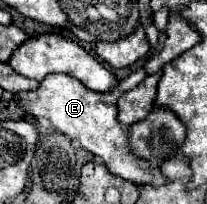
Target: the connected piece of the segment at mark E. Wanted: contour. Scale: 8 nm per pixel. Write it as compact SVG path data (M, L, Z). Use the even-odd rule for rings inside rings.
M140 68L140 70L132 72L128 78L124 78L112 92L102 94L102 92L88 90L80 80L76 80L68 74L52 74L52 76L46 76L38 84L36 90L18 92L16 100L26 106L26 112L30 116L46 118L58 132L62 132L70 140L78 140L82 144L82 148L92 152L94 156L98 156L112 174L116 174L124 180L130 180L134 184L158 186L158 184L164 184L166 178L160 176L160 170L152 168L150 162L140 160L134 154L130 154L130 150L128 150L128 130L116 120L118 98L126 90L136 88L144 78L146 78L146 72L144 72L144 68Z

